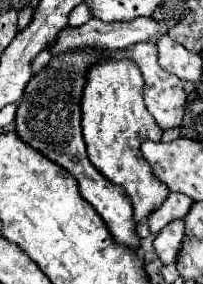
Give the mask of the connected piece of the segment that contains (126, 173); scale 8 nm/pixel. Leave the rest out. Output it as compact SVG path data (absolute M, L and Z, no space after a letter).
M103 60L97 66L91 66L89 74L87 74L87 86L83 90L81 110L83 110L83 122L81 122L83 124L83 138L87 144L87 154L89 154L91 164L107 180L111 180L113 184L121 186L127 192L127 196L131 198L131 204L133 204L135 222L145 220L169 196L169 188L153 176L149 164L145 162L145 158L141 154L141 148L139 148L145 138L149 138L153 142L161 140L161 130L157 128L153 116L147 112L147 108L143 104L143 78L141 78L139 68L131 60L117 60L117 62Z

